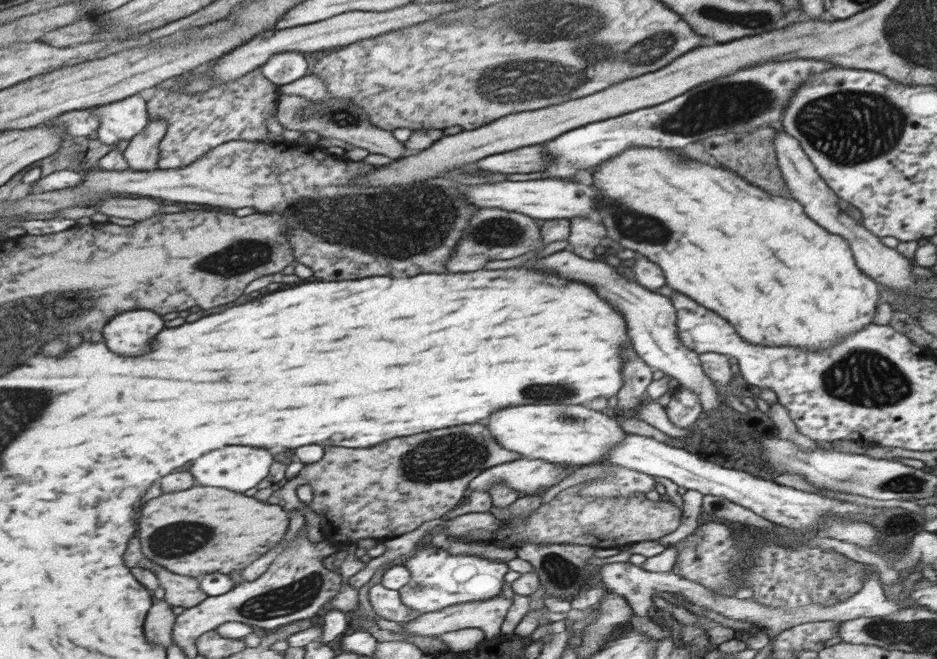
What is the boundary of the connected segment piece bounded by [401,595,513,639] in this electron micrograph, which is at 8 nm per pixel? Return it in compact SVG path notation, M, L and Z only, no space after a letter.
M494 596L488 600L478 602L465 602L454 607L443 608L434 612L427 612L409 623L401 623L406 632L412 632L418 636L440 636L447 632L462 630L463 628L480 628L486 639L496 638L501 635L501 626L507 615L508 609L512 606L513 600L503 596Z

